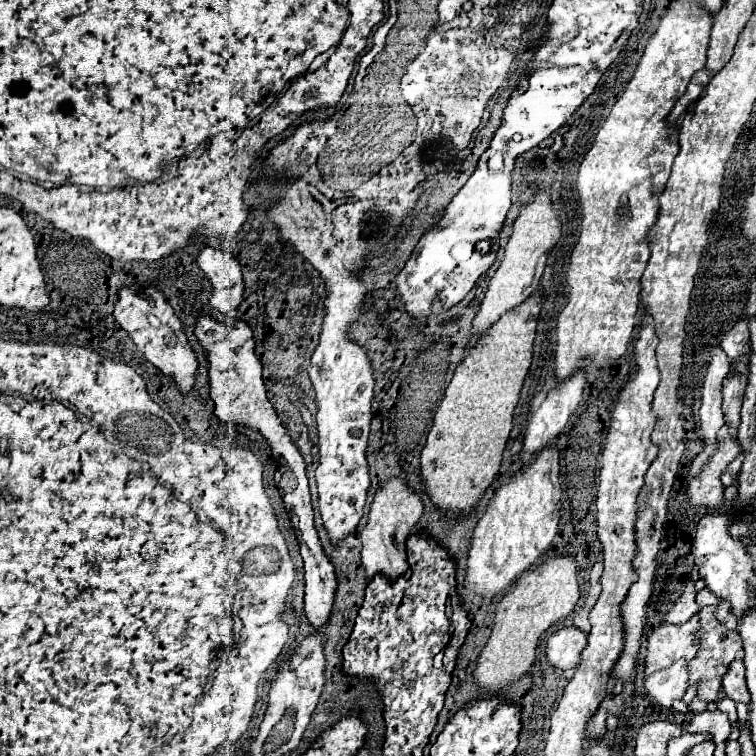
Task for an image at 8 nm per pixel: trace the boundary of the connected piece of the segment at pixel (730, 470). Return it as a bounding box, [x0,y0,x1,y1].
[723,456,743,488]

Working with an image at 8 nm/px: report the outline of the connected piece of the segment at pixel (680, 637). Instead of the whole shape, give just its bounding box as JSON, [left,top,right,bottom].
[645,618,699,678]

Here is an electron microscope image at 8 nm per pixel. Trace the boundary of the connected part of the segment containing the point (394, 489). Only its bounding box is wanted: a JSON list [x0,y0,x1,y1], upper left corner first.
[361,478,423,580]

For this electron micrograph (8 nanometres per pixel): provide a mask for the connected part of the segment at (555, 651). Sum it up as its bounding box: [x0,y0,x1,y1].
[547,626,587,670]

